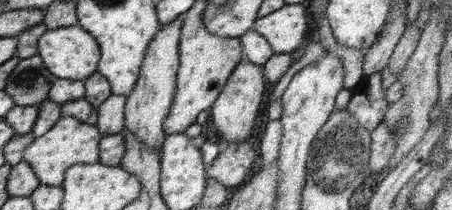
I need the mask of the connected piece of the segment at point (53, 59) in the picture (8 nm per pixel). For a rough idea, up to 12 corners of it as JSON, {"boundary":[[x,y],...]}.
{"boundary":[[80,25],[48,29],[38,56],[57,78],[84,80],[101,50]]}

